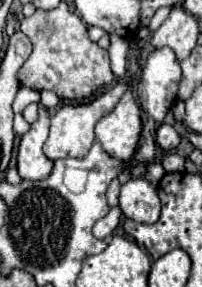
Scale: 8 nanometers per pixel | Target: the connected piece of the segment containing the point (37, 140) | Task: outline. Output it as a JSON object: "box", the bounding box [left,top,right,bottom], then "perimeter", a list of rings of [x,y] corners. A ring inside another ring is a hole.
{"box":[18,105,54,181],"perimeter":[[[42,105],[38,113],[40,113],[38,121],[22,137],[20,149],[18,149],[18,173],[22,179],[30,179],[30,181],[46,179],[52,173],[52,163],[54,163],[42,151],[42,145],[48,139],[50,117]]]}

